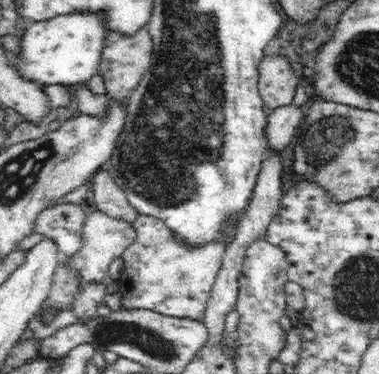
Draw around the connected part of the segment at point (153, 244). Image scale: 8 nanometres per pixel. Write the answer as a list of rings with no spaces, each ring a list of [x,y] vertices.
[[[138,215],[132,222],[137,235],[135,241],[121,254],[124,270],[118,279],[118,294],[121,296],[123,308],[138,308],[154,311],[159,315],[176,318],[190,318],[203,321],[206,305],[215,283],[216,275],[222,266],[223,254],[228,247],[228,242],[223,240],[210,240],[202,246],[188,246],[183,238],[169,230],[163,220],[155,219],[148,215]]]

